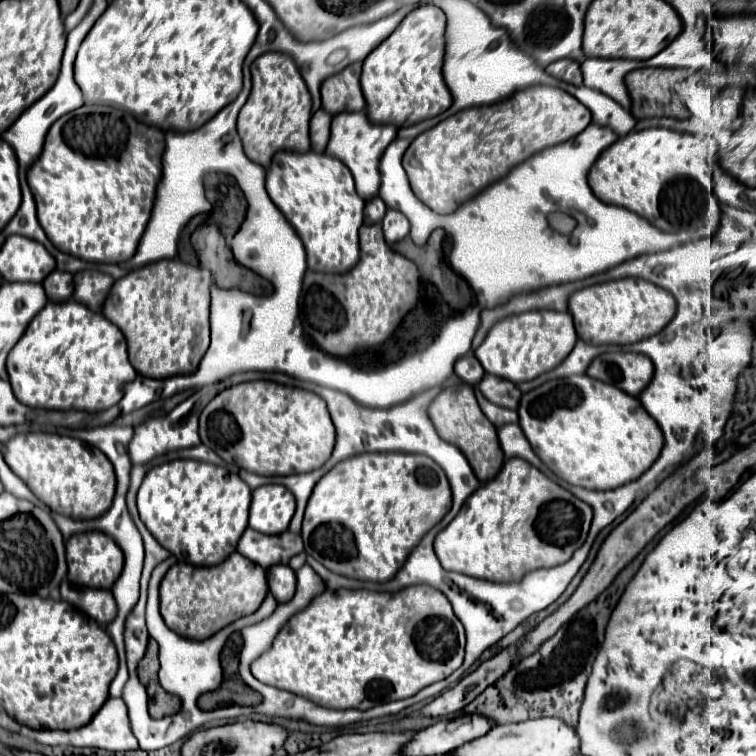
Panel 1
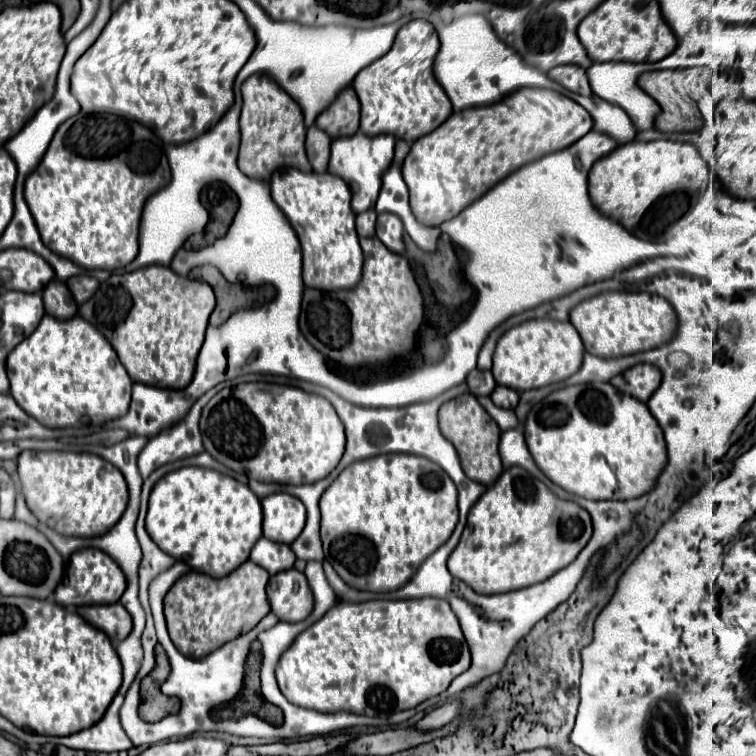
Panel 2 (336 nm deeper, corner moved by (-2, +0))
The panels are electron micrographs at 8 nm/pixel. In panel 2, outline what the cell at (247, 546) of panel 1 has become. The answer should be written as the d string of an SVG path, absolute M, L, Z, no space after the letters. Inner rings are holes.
M260 537L256 541L256 545L252 547L252 553L250 553L250 559L264 567L270 575L276 575L280 571L286 571L294 565L296 561L296 555L294 551L290 549L290 545L282 545L282 543L274 543L270 539L264 539Z

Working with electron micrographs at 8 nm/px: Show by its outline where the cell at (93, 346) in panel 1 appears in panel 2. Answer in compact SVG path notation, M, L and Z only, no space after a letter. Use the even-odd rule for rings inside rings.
M44 315L36 331L8 355L6 369L10 382L8 393L30 417L46 427L100 425L104 421L124 415L130 407L132 379L128 371L120 363L108 339L104 339L104 335L80 315L64 321L54 319L52 315Z

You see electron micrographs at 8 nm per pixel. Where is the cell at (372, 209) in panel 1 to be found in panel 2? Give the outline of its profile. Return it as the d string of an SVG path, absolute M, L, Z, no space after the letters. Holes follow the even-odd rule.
M368 209L356 217L356 229L358 229L360 237L372 237L374 235L376 217L378 217L378 213L374 209Z

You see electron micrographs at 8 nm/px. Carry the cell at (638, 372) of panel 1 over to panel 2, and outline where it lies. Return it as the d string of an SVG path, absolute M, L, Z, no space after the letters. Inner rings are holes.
M650 363L634 365L634 367L626 369L622 375L626 379L626 393L644 403L650 399L650 395L658 389L658 385L662 381L660 369Z

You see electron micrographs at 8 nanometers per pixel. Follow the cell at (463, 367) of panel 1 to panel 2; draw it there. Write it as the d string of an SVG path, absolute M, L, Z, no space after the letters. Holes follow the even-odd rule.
M482 369L470 371L470 375L466 377L466 383L472 395L490 395L496 387L492 371L482 371Z

